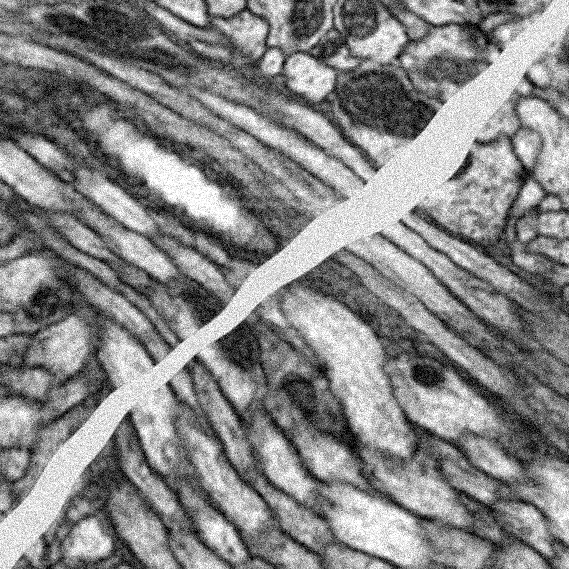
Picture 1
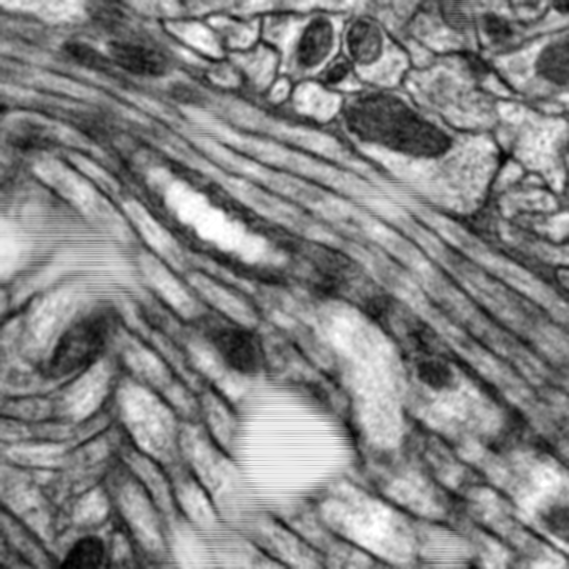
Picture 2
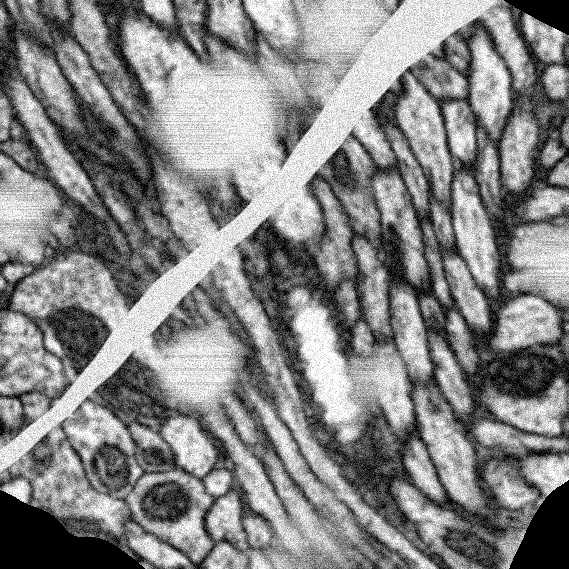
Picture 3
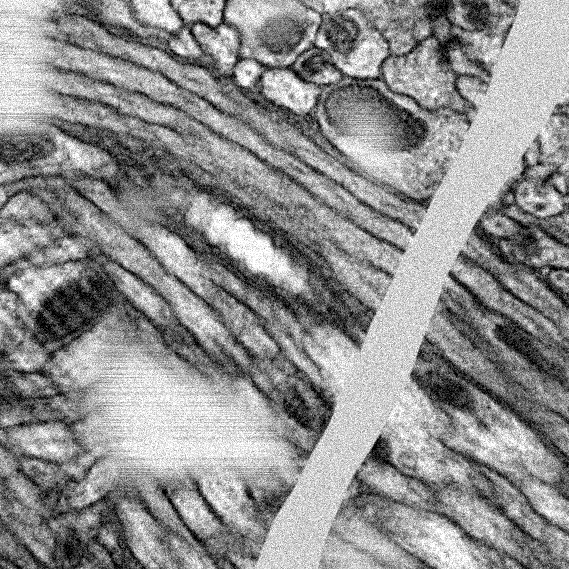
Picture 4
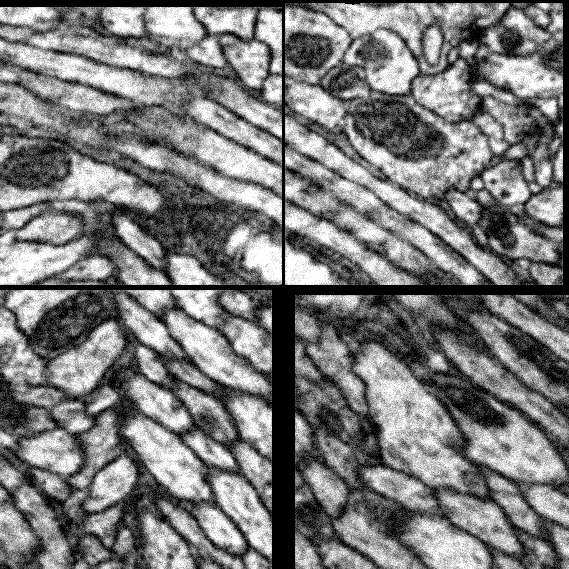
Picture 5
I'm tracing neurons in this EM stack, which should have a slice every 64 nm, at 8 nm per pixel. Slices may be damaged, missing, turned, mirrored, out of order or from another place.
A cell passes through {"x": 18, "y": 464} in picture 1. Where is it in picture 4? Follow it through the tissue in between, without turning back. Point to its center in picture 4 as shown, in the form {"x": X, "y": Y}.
{"x": 45, "y": 476}

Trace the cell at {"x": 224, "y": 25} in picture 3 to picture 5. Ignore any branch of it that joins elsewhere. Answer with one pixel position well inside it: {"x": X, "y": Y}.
{"x": 482, "y": 518}

